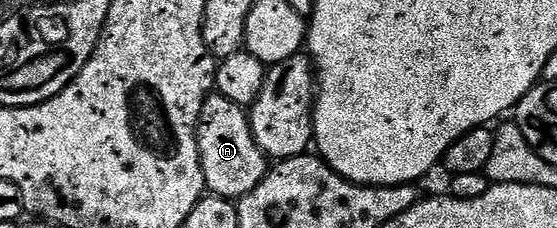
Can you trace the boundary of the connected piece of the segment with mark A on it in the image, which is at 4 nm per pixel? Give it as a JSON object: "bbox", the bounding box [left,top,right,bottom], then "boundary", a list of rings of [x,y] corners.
{"bbox":[197,92,267,200],"boundary":[[[214,92],[203,104],[197,143],[205,185],[216,197],[240,200],[264,180],[267,159],[255,140],[246,107],[227,100],[227,96]]]}

